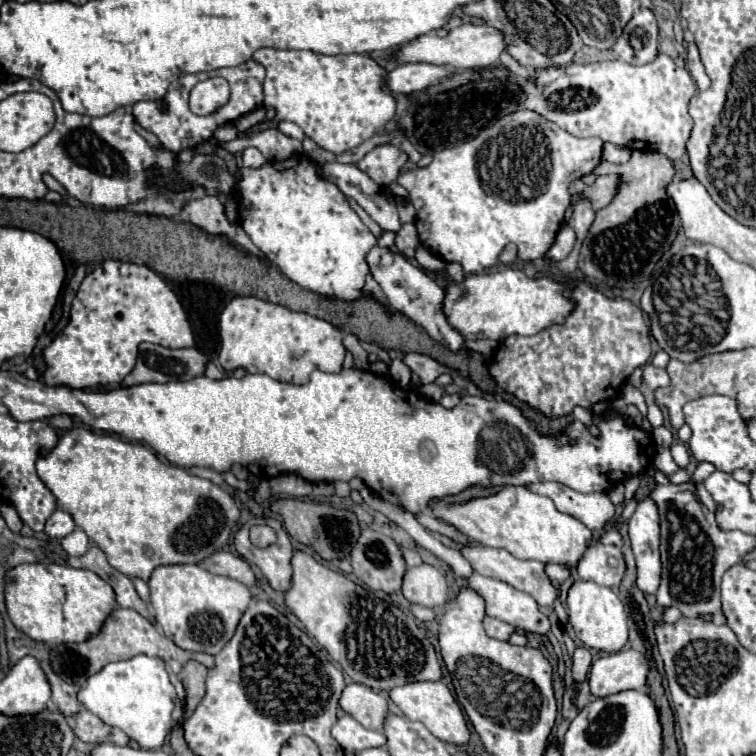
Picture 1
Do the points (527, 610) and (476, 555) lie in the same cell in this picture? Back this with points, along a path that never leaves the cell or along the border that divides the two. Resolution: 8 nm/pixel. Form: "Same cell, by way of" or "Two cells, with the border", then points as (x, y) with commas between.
Two cells, with the border (475, 571), (478, 574), (482, 574), (482, 576), (506, 582), (506, 584), (510, 584), (516, 590), (527, 592), (537, 602)

